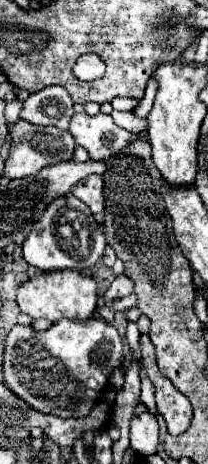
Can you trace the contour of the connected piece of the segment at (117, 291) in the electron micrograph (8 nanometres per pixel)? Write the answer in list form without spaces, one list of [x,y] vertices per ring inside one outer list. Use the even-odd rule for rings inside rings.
[[[119,275],[119,277],[115,277],[111,281],[111,285],[107,287],[103,297],[105,297],[105,301],[113,301],[113,299],[125,297],[129,293],[133,293],[133,281],[129,277],[125,277],[125,275]]]

